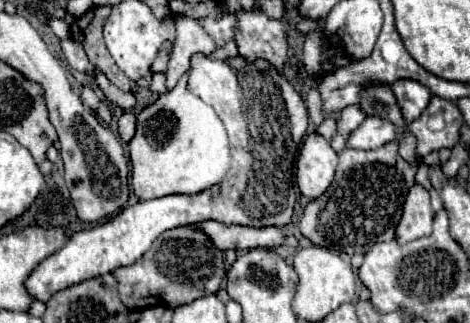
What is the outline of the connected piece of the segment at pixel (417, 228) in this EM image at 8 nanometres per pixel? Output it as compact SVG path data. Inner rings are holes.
M413 186L409 190L405 206L403 206L403 216L397 226L397 242L407 244L411 240L423 238L431 234L431 224L433 224L433 210L429 202L429 192L423 186Z

